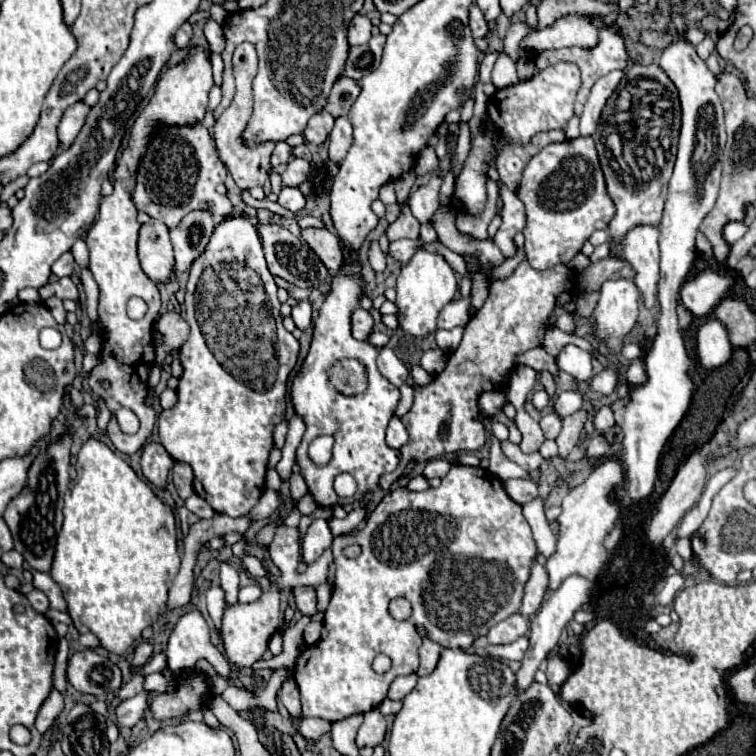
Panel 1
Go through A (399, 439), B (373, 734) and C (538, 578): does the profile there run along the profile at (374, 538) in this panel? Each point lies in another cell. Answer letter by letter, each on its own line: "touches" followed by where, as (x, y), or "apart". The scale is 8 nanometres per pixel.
A: apart
B: touches (369, 710)
C: touches (525, 586)

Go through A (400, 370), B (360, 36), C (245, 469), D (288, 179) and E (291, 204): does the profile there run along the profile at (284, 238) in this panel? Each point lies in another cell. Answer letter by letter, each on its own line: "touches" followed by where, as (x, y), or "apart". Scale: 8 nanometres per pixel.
A: apart
B: apart
C: touches (263, 251)
D: apart
E: apart

